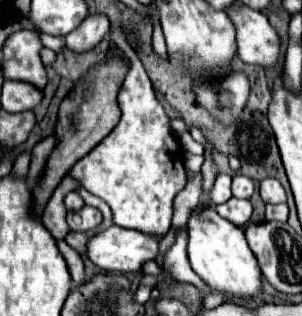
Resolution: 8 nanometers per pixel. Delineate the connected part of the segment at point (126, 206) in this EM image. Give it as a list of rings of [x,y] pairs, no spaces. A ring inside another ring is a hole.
[[[111,27],[109,35],[111,41],[124,52],[124,55],[130,61],[130,73],[126,75],[124,85],[122,85],[120,95],[118,95],[122,117],[120,117],[118,125],[110,131],[110,135],[104,137],[88,155],[84,155],[70,169],[70,175],[74,179],[78,179],[86,191],[98,195],[100,199],[104,199],[108,203],[108,207],[112,209],[114,225],[162,237],[162,235],[168,233],[170,223],[172,223],[172,201],[174,201],[176,193],[182,191],[182,187],[186,185],[186,175],[184,175],[184,165],[182,165],[184,155],[182,155],[178,139],[174,137],[174,133],[172,133],[172,129],[168,125],[170,117],[164,113],[164,107],[156,99],[154,87],[152,87],[152,83],[150,83],[150,79],[148,79],[148,75],[146,75],[146,71],[142,67],[142,61],[138,59],[134,49],[128,45],[122,28]]]

